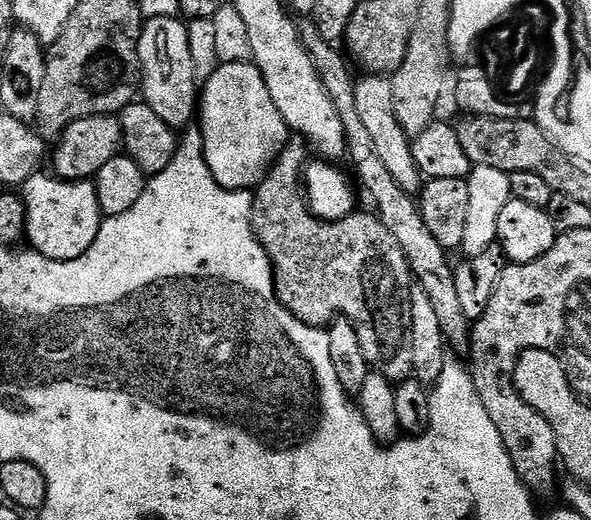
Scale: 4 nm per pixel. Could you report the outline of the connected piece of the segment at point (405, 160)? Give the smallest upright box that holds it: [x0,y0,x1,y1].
[354,74,425,194]

